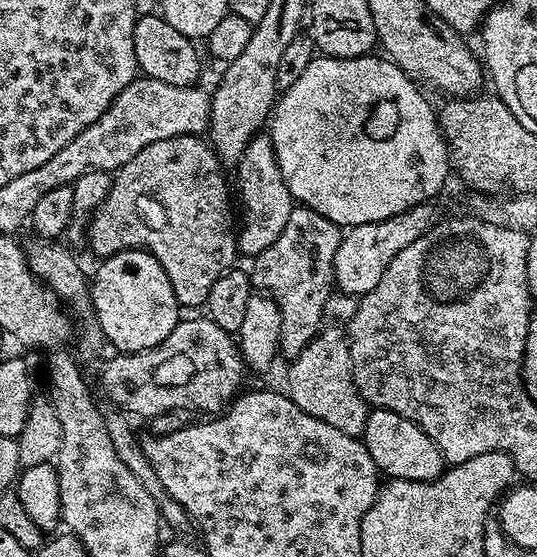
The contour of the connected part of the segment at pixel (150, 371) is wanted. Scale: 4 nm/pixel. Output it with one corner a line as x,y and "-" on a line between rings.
181,318
175,330
171,330
171,334
167,334
159,346
113,354
102,366
97,380
114,409
126,414
138,412
145,418
152,418
178,410
189,414
220,413
238,395
241,372
245,371
241,350
230,333
219,330
219,326
215,326
215,322
208,318

